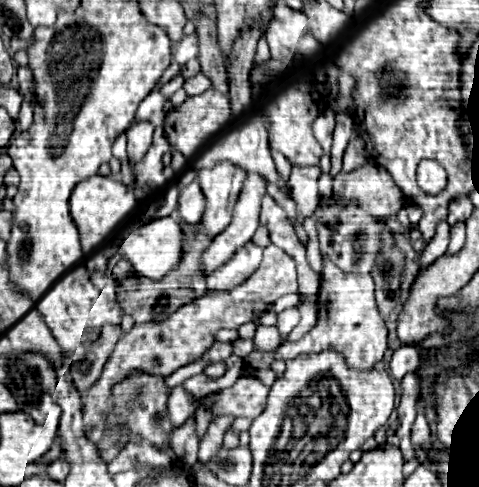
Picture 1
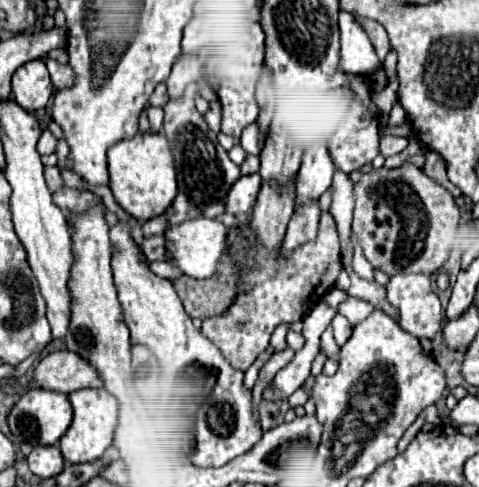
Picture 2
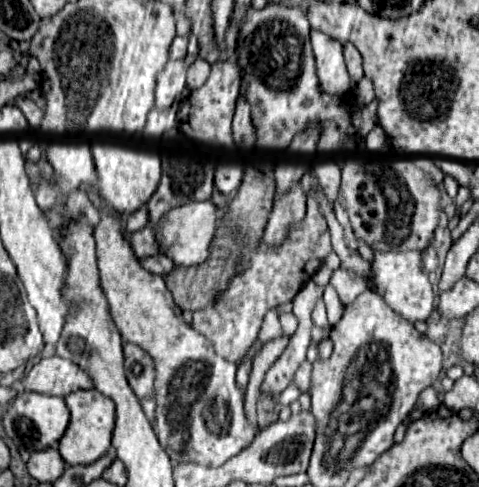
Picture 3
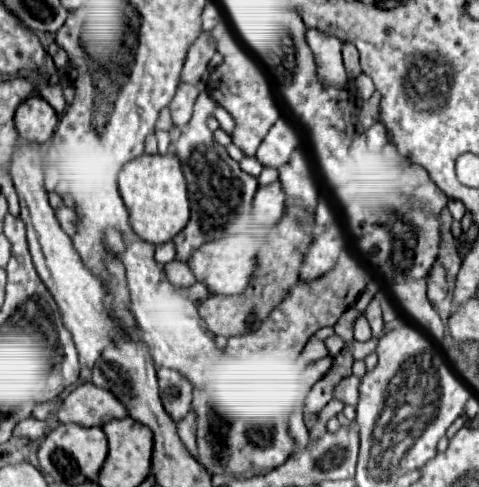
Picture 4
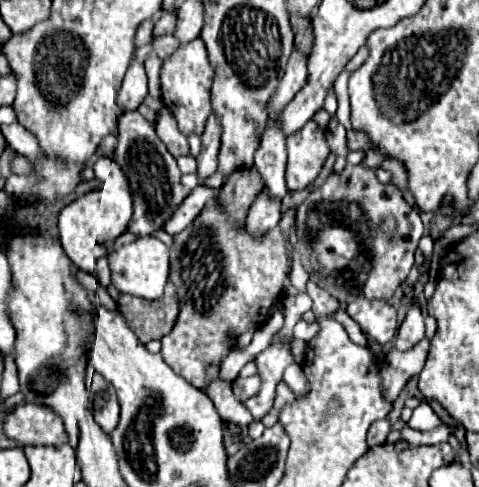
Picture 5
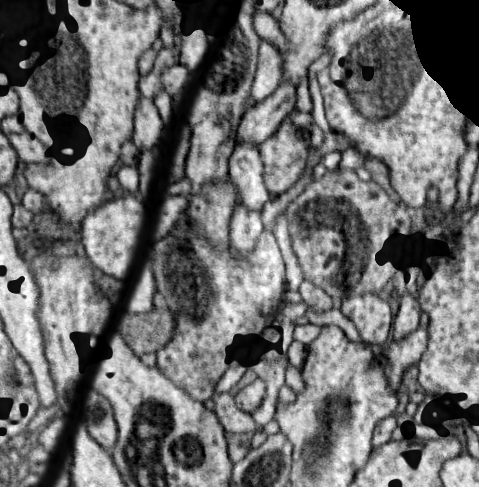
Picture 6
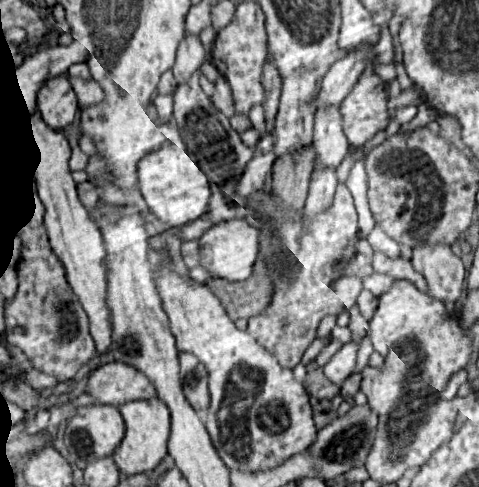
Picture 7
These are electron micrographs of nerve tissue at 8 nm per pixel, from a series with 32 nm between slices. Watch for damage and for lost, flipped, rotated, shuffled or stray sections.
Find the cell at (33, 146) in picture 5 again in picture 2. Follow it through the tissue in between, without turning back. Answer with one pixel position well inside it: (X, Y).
(62, 76)

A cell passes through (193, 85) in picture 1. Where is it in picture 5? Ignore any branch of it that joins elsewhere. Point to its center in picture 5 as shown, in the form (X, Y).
(165, 48)

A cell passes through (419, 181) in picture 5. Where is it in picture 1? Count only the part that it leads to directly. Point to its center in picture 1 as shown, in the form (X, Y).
(410, 105)

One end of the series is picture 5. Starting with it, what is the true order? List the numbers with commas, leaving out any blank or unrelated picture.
5, 6, 7, 2, 3, 4, 1

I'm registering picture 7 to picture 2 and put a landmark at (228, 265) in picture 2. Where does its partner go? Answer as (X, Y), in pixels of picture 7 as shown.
(268, 265)

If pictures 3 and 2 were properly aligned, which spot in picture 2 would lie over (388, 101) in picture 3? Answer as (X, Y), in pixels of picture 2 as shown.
(412, 81)

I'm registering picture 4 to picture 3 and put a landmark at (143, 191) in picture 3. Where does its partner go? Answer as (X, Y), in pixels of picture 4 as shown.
(171, 227)

